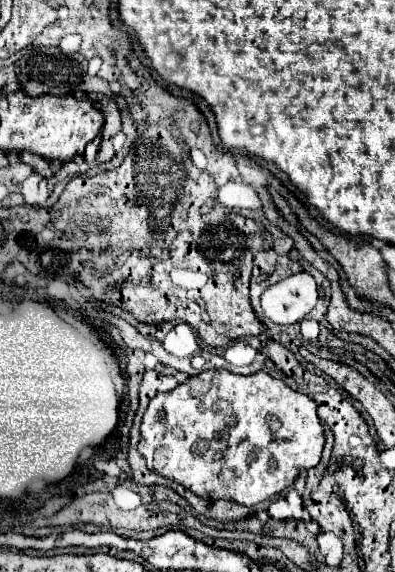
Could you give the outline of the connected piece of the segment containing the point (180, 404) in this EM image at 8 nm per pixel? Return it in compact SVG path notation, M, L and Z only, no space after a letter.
M226 369L202 371L150 401L140 425L138 453L152 473L184 485L202 499L226 499L250 507L280 495L302 471L320 463L324 429L316 409L318 405L308 395L286 387L284 381L272 379L264 371L252 375L236 375Z

